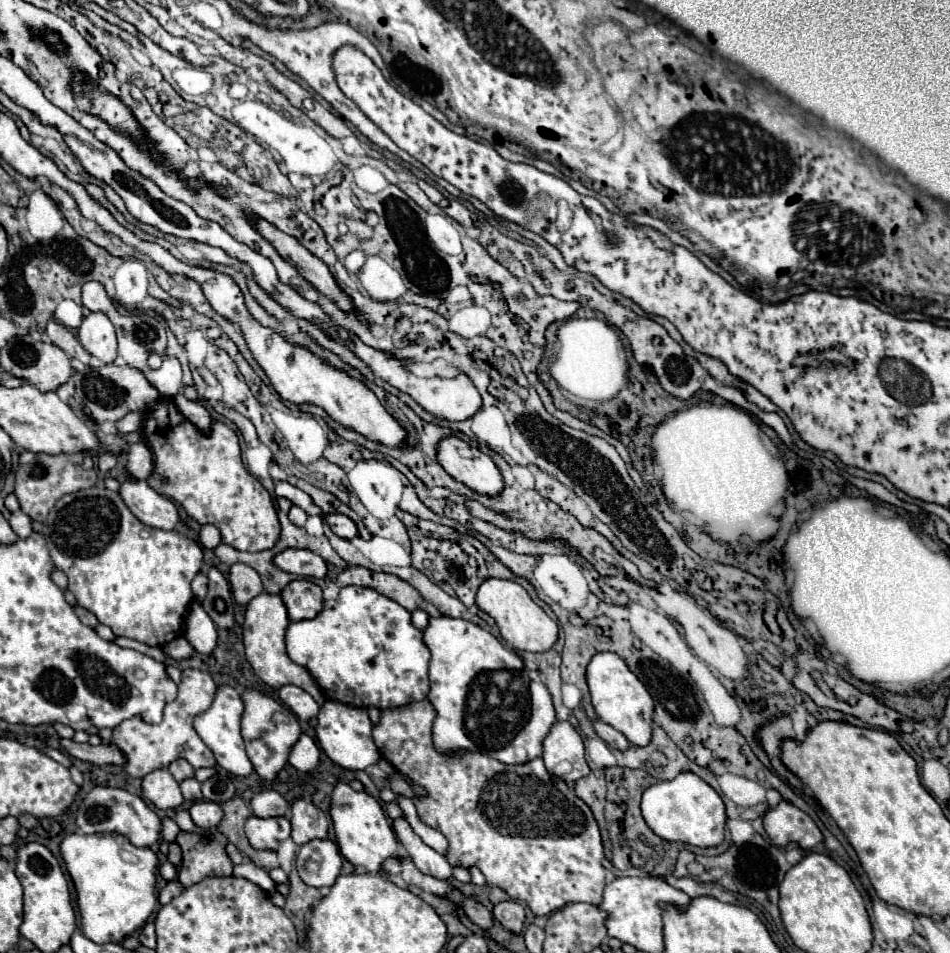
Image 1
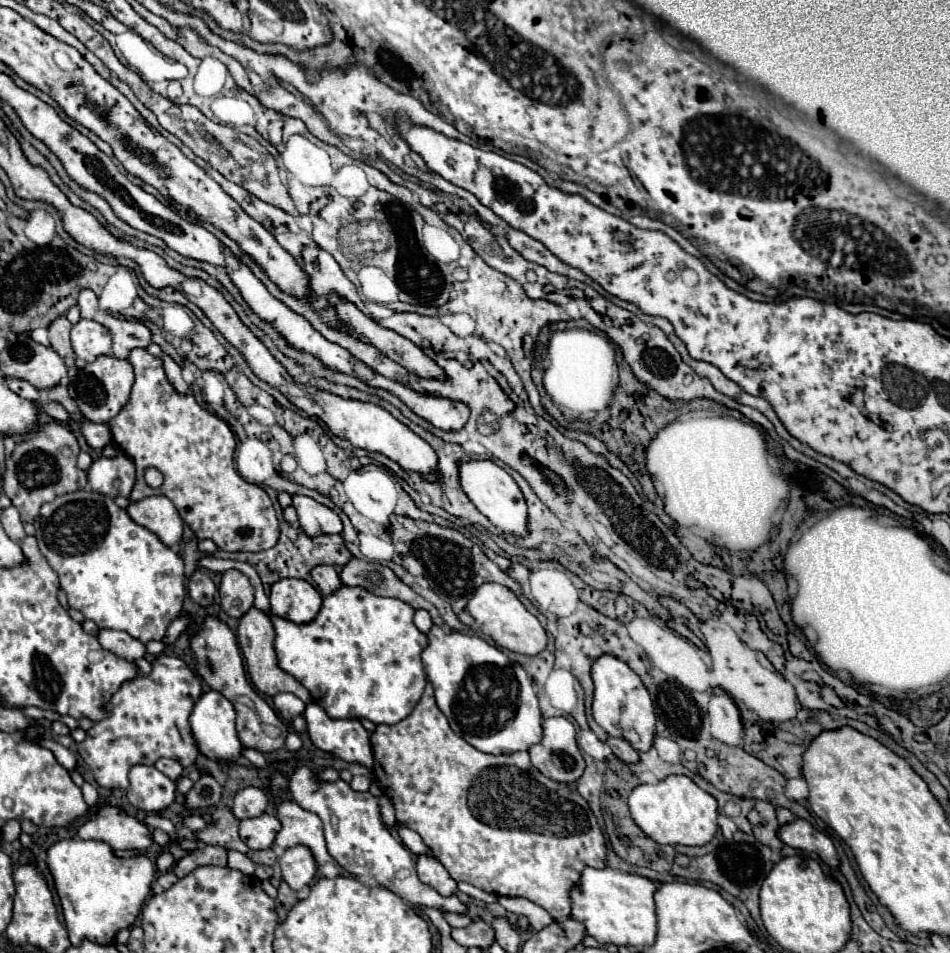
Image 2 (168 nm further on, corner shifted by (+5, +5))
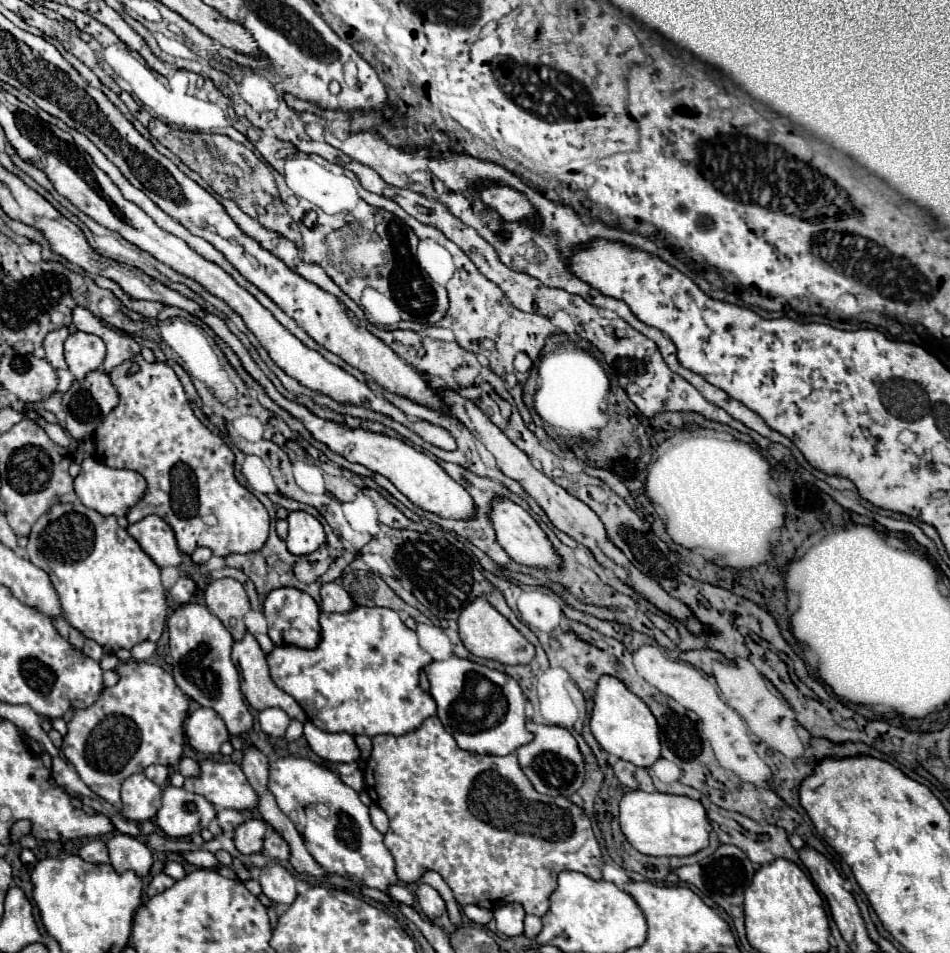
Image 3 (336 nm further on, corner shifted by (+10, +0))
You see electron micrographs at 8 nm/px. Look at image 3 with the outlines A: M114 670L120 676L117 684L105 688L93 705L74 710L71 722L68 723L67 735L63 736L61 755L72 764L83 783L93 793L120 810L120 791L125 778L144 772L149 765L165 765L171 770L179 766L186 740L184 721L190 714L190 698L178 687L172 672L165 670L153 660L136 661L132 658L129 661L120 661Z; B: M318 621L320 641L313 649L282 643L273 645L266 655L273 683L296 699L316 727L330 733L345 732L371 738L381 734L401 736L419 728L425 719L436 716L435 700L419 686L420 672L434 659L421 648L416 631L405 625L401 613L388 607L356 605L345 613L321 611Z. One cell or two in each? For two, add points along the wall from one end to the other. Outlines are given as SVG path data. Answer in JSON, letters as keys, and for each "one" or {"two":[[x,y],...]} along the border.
{"A":"one","B":"one"}

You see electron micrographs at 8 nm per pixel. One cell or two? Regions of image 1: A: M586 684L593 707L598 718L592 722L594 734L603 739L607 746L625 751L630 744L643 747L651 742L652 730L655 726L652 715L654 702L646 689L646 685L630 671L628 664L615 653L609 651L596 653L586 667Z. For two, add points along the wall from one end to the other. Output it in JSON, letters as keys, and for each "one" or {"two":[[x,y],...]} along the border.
{"A":{"two":[[598,718],[614,726],[630,743]]}}

